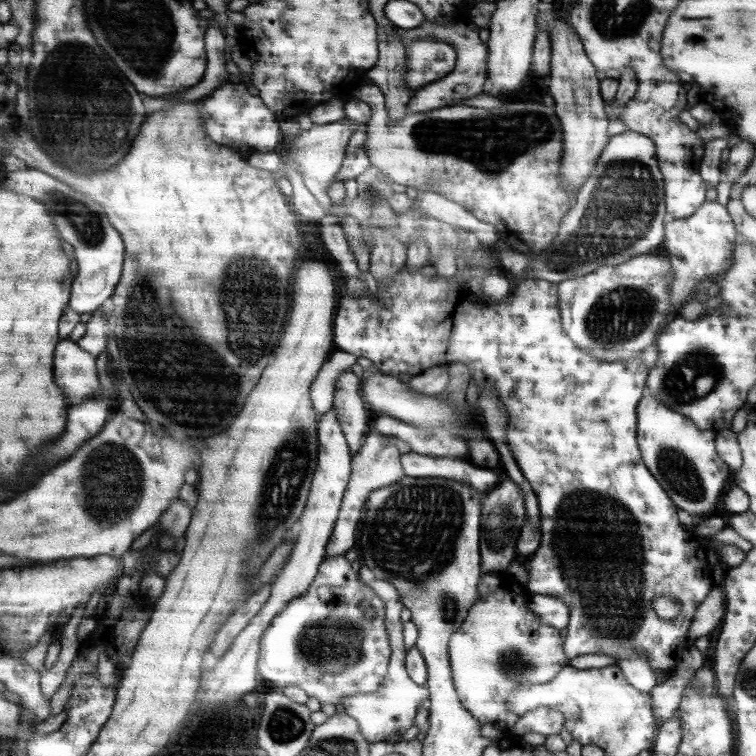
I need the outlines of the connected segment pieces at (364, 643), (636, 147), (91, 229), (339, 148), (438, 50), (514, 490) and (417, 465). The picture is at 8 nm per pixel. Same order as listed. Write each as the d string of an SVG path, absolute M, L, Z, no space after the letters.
M344 555L325 558L308 591L288 602L270 623L260 642L257 665L258 674L276 686L295 686L321 704L335 705L341 704L344 696L376 692L388 674L392 644L384 624L384 601L352 570Z
M627 130L610 137L610 142L602 152L598 166L594 167L594 176L586 179L578 191L578 204L569 208L561 222L557 238L537 254L527 255L518 251L499 251L500 264L504 270L510 270L521 277L530 272L534 279L561 283L562 280L578 278L594 272L602 266L616 266L638 255L657 250L665 242L665 223L669 219L666 208L665 184L663 174L656 158L656 148L649 137L641 132Z
M37 168L12 171L4 184L12 192L28 194L48 204L63 238L76 248L76 259L80 266L74 285L72 309L80 314L94 313L102 306L111 304L116 285L120 282L125 250L122 235L114 228L104 206L84 192L72 188L72 185Z
M346 117L330 124L314 124L309 130L300 130L298 139L288 141L285 146L281 143L279 151L282 156L289 157L298 164L298 171L303 178L305 187L320 201L326 212L333 205L327 195L328 186L330 186L330 182L334 182L342 165L350 137L360 128L361 123Z
M416 40L406 51L404 85L414 94L432 82L444 79L457 63L455 49L437 40Z
M506 475L504 482L497 488L492 490L492 494L486 496L486 500L482 502L481 522L484 534L481 534L481 560L486 560L486 568L483 572L486 575L494 575L496 572L506 572L508 564L518 556L516 554L516 544L520 538L524 520L526 520L526 512L524 512L524 498L522 498L522 490L520 486L514 483L509 476Z
M410 451L402 454L401 463L404 475L410 478L448 478L470 484L470 488L478 488L478 484L484 484L482 468L454 458L422 456Z

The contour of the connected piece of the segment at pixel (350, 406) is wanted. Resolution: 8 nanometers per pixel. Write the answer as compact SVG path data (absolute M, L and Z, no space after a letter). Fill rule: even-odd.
M346 368L342 375L338 375L333 402L352 458L362 448L366 435L373 432L374 416L364 408L360 385L361 378L358 378L351 368Z

